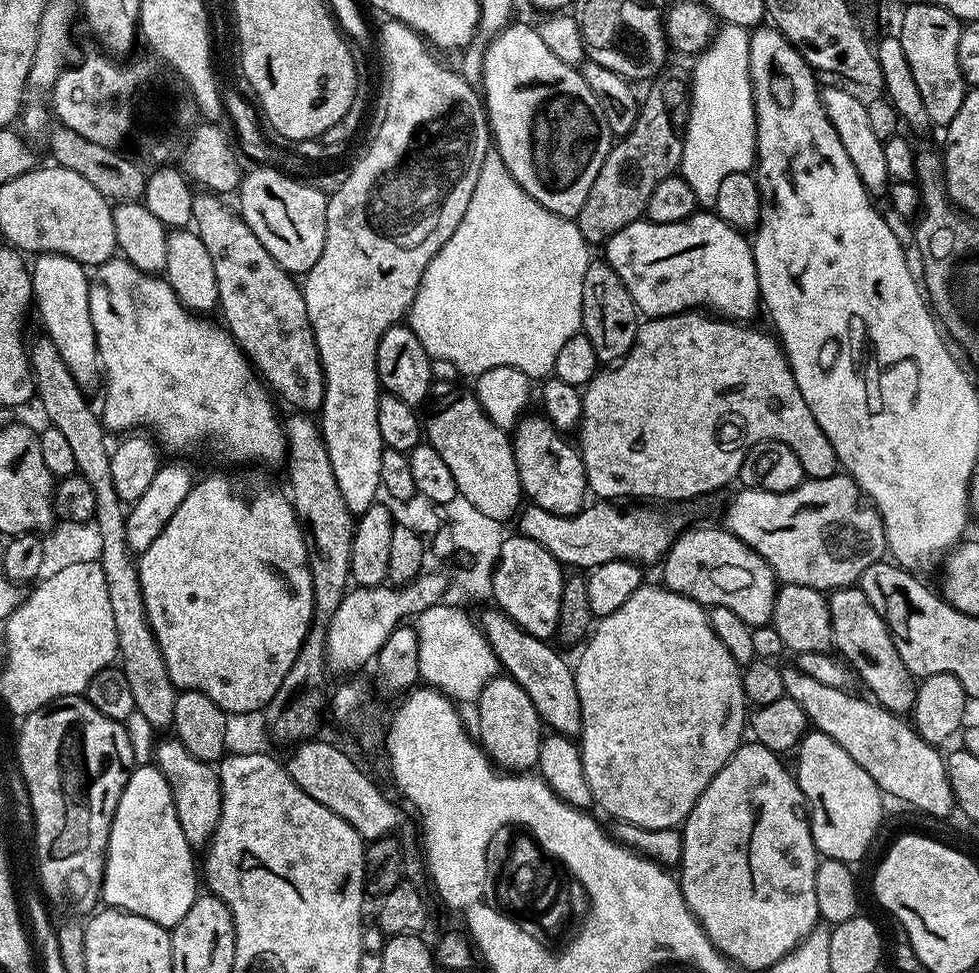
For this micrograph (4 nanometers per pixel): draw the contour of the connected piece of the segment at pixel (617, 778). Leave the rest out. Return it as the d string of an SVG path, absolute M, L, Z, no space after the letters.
M641 583L640 588L634 590L634 594L630 594L630 598L626 598L626 602L618 606L618 610L614 610L614 614L601 616L595 621L583 645L584 653L581 654L580 661L575 661L574 671L578 702L582 706L582 730L578 737L582 770L586 770L586 782L590 786L595 807L609 812L614 818L613 821L616 822L633 824L650 830L666 830L667 828L679 829L683 825L690 810L694 810L702 790L710 786L714 774L718 774L718 770L722 770L722 766L726 766L726 762L740 748L746 736L746 701L742 686L741 665L734 662L730 650L726 650L718 634L714 634L708 621L705 605L699 604L689 596L672 592L659 583L656 584Z

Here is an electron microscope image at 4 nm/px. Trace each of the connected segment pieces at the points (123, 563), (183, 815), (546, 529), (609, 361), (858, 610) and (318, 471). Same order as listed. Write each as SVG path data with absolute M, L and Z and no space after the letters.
M43 334L37 336L38 338L33 342L31 339L26 346L28 365L32 372L33 393L37 401L40 400L49 419L47 420L49 425L65 435L65 439L73 451L77 473L86 478L90 488L94 490L93 521L102 537L102 554L99 562L104 570L114 615L120 669L126 676L126 681L131 689L137 715L141 715L150 727L167 731L172 727L174 702L178 690L170 682L161 648L158 646L157 639L154 638L152 628L145 616L139 567L126 542L126 510L122 501L117 498L110 473L110 450L104 440L106 430L97 411L95 414L90 408L83 388L74 381L74 376L66 368L54 342Z
M175 738L164 740L157 746L154 767L163 774L170 786L174 810L178 814L178 826L182 826L182 834L186 834L186 842L193 849L203 849L211 842L222 814L219 771L209 761L194 758L194 754L190 754L190 750L186 750L186 746L182 746L182 742Z
M616 502L592 503L573 516L554 514L550 510L542 510L542 506L529 503L518 513L519 535L538 542L538 546L546 549L561 565L569 569L572 567L572 570L591 570L602 562L615 560L630 560L641 566L652 564L655 560L657 563L668 553L668 547L678 535L677 529L672 529L671 518L660 512L636 513L620 508L624 506Z
M589 259L586 278L582 282L582 332L594 346L594 354L601 365L611 366L619 362L634 346L638 327L636 316L636 303L634 298L630 298L630 290L626 290L622 278L618 278L607 260Z
M858 586L835 589L828 599L831 616L832 641L835 651L860 676L871 690L875 703L882 705L896 715L905 715L916 700L916 682L906 670L905 663L894 647L893 635L885 625L864 591Z
M292 414L283 425L288 464L287 491L308 547L308 569L312 575L312 625L308 628L304 645L298 650L298 658L294 658L294 666L290 666L286 678L282 678L282 686L278 686L278 694L274 694L266 713L268 731L273 737L299 742L311 740L319 733L316 731L320 728L320 711L324 708L324 672L328 659L326 638L332 616L350 587L354 513L346 506L342 490L338 490L334 466L330 466L319 423L311 415Z

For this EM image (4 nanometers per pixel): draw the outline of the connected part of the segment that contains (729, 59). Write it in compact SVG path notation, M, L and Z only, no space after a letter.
M721 23L707 48L695 57L696 65L690 68L688 122L684 125L684 149L678 172L704 206L715 205L718 186L726 174L747 172L756 163L756 101L752 98L749 35L749 29Z

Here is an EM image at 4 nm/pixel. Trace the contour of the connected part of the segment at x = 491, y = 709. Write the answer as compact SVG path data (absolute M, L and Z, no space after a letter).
M498 674L486 682L474 708L476 724L480 727L478 743L497 768L508 774L524 774L536 768L542 739L542 721L538 710L534 710L534 702L530 702L530 694L526 694L526 690L522 690L516 680L507 674Z

